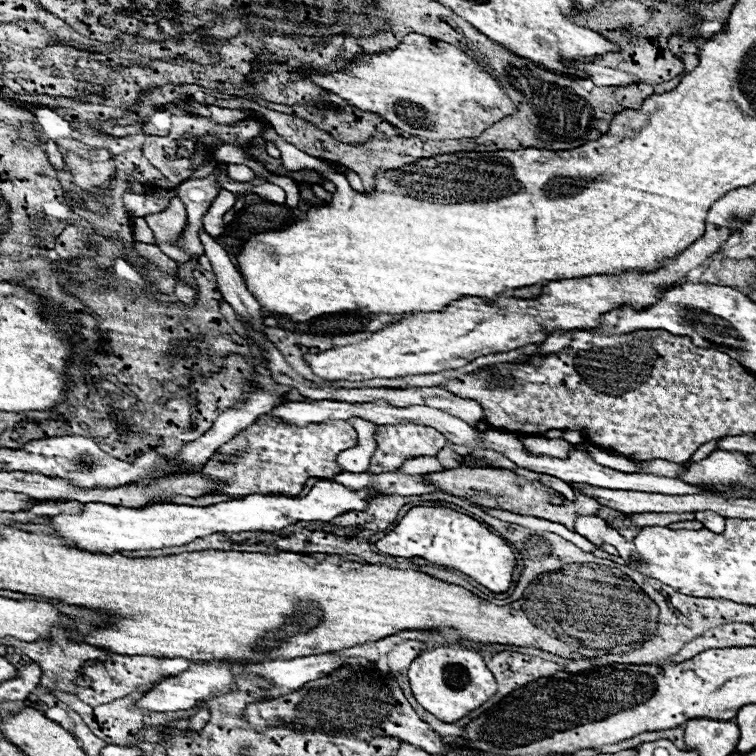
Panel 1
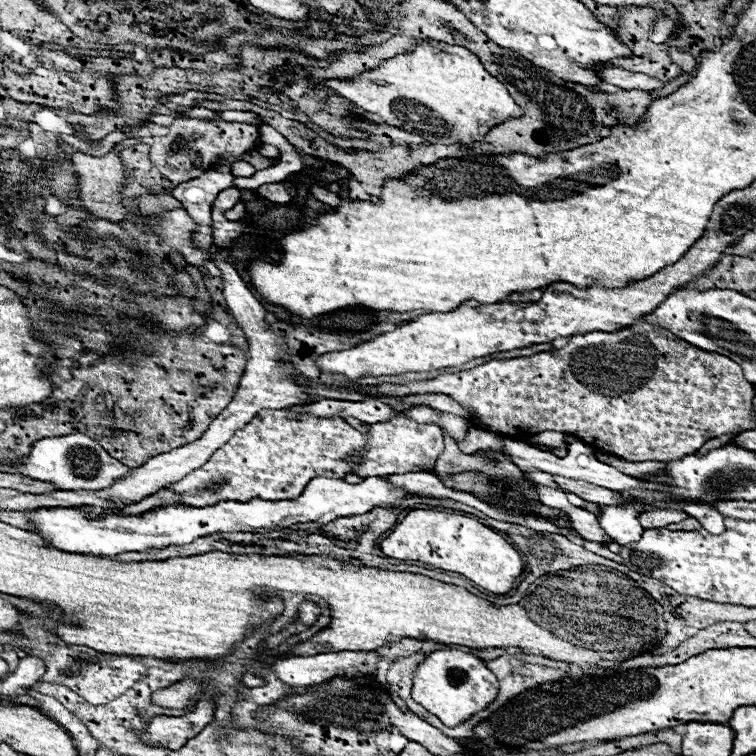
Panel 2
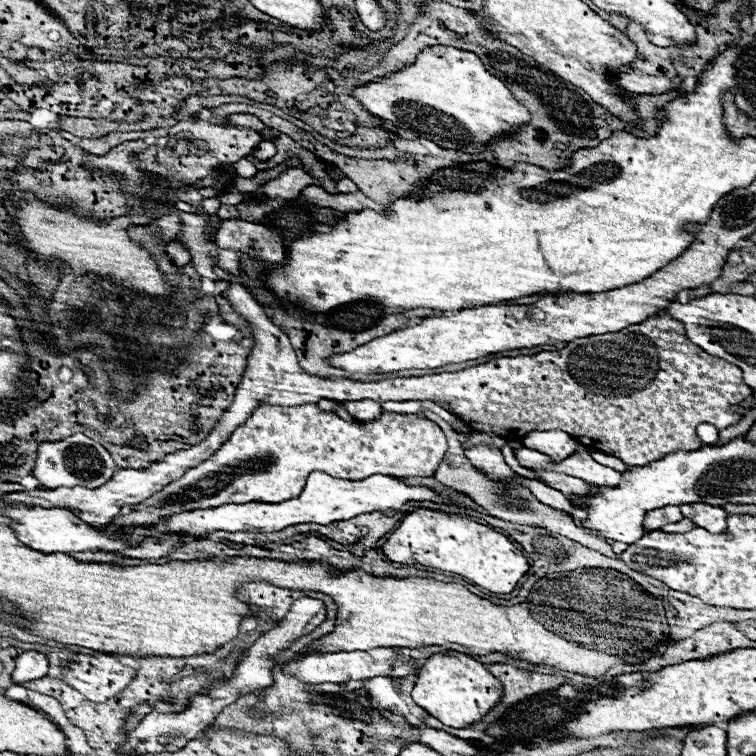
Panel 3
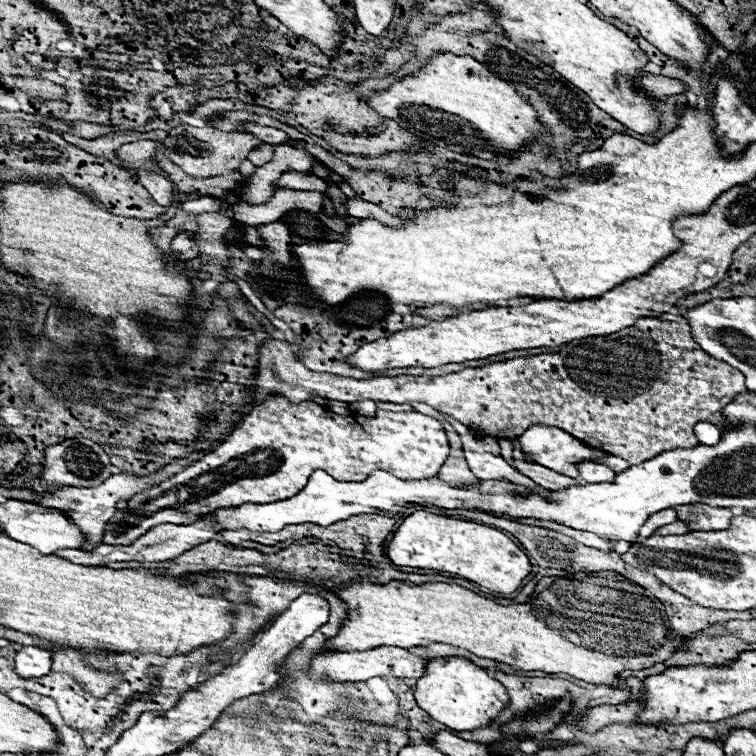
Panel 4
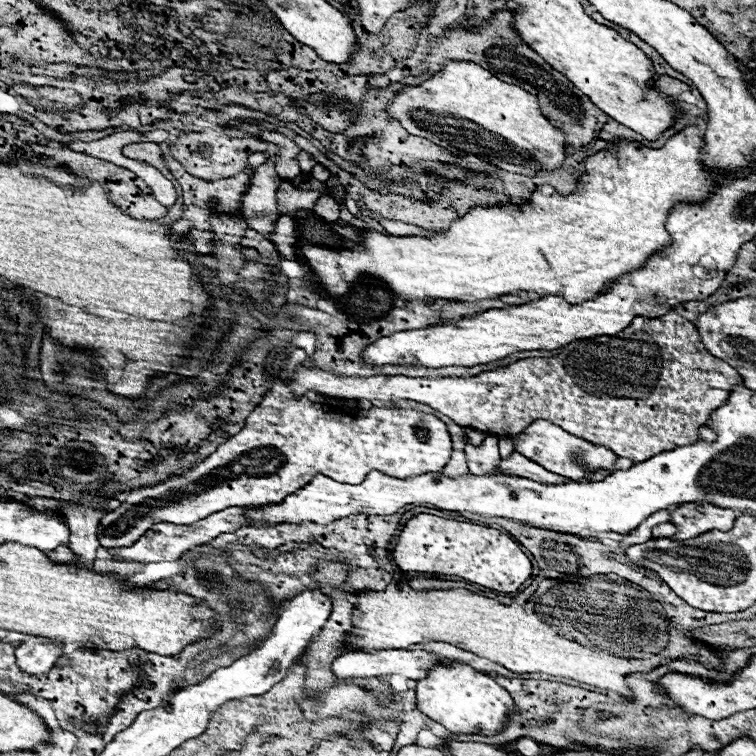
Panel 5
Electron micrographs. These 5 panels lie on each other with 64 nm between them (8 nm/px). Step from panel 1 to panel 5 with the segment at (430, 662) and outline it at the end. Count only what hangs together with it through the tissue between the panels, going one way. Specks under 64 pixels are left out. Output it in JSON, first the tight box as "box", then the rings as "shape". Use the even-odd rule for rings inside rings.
{"box":[416,662,518,736],"shape":[[[444,662],[430,670],[428,678],[420,680],[416,686],[418,710],[442,724],[454,734],[482,734],[492,736],[504,730],[504,724],[512,714],[518,712],[512,696],[496,684],[488,674],[476,672],[474,668],[458,662]]]}

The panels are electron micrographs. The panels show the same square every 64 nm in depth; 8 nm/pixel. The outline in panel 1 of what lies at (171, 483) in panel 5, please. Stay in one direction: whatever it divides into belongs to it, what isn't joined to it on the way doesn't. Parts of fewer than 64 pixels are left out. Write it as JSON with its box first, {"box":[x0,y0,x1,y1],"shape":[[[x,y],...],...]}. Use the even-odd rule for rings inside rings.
{"box":[200,414,446,498],"shape":[[[262,414],[252,426],[238,432],[230,442],[220,446],[212,460],[204,464],[200,474],[216,482],[212,494],[246,498],[250,494],[266,496],[298,496],[310,478],[334,478],[340,474],[336,454],[354,448],[358,434],[348,422],[320,422],[296,426],[280,418]],[[416,424],[376,426],[374,438],[378,446],[368,466],[370,474],[396,472],[406,460],[436,456],[446,444],[446,438],[438,430]]]}

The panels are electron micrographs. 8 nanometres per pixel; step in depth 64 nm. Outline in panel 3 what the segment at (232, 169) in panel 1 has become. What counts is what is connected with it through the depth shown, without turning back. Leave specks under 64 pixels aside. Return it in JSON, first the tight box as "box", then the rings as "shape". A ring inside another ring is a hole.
{"box":[234,158,258,178],"shape":[[[246,158],[236,162],[236,166],[234,166],[234,174],[242,176],[242,178],[252,178],[252,174],[256,174],[256,172],[258,172],[256,166],[250,160],[246,160]]]}

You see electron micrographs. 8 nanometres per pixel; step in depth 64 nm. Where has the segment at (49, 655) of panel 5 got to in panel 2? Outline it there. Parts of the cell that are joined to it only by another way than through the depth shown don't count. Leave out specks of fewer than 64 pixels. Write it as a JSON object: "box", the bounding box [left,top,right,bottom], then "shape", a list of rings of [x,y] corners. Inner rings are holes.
{"box":[2,656,46,696],"shape":[[[38,656],[20,658],[18,668],[2,682],[2,694],[8,696],[8,694],[14,694],[14,690],[18,688],[24,688],[24,690],[32,688],[36,682],[42,680],[44,672],[46,672],[46,666]]]}

